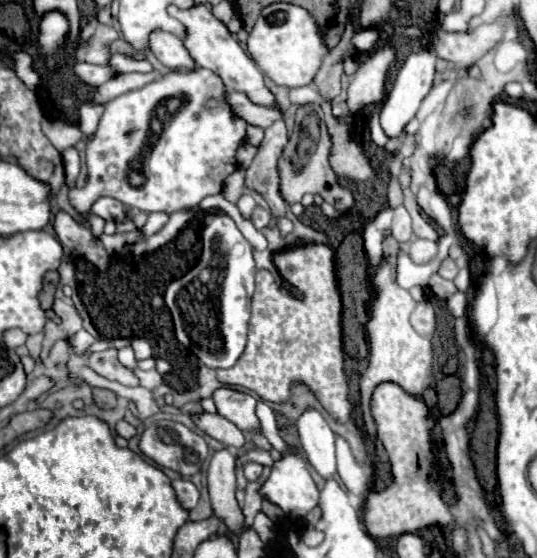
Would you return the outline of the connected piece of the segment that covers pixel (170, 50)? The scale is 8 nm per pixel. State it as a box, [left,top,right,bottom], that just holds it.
[149,30,197,70]

